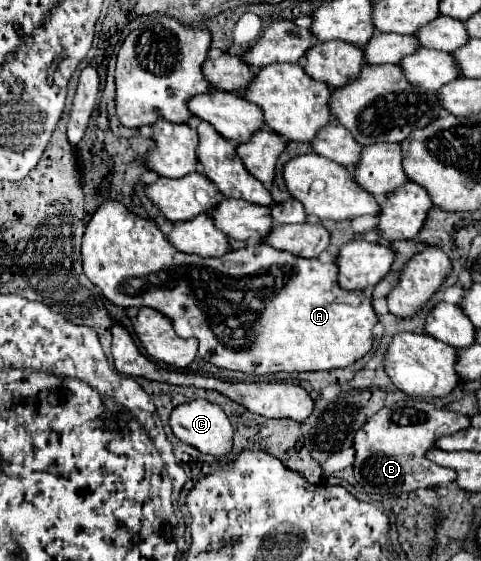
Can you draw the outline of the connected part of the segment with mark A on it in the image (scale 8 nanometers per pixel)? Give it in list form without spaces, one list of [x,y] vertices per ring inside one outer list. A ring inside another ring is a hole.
[[[106,199],[100,203],[86,225],[82,237],[82,269],[114,305],[142,307],[134,323],[134,331],[150,357],[172,367],[188,367],[196,353],[200,353],[202,359],[218,367],[256,375],[278,371],[322,371],[356,363],[370,353],[374,343],[372,329],[378,323],[378,317],[372,299],[366,297],[364,291],[342,289],[338,285],[336,263],[296,257],[266,243],[246,245],[244,249],[226,253],[218,259],[186,255],[170,245],[168,237],[152,219],[132,213],[116,199]]]

